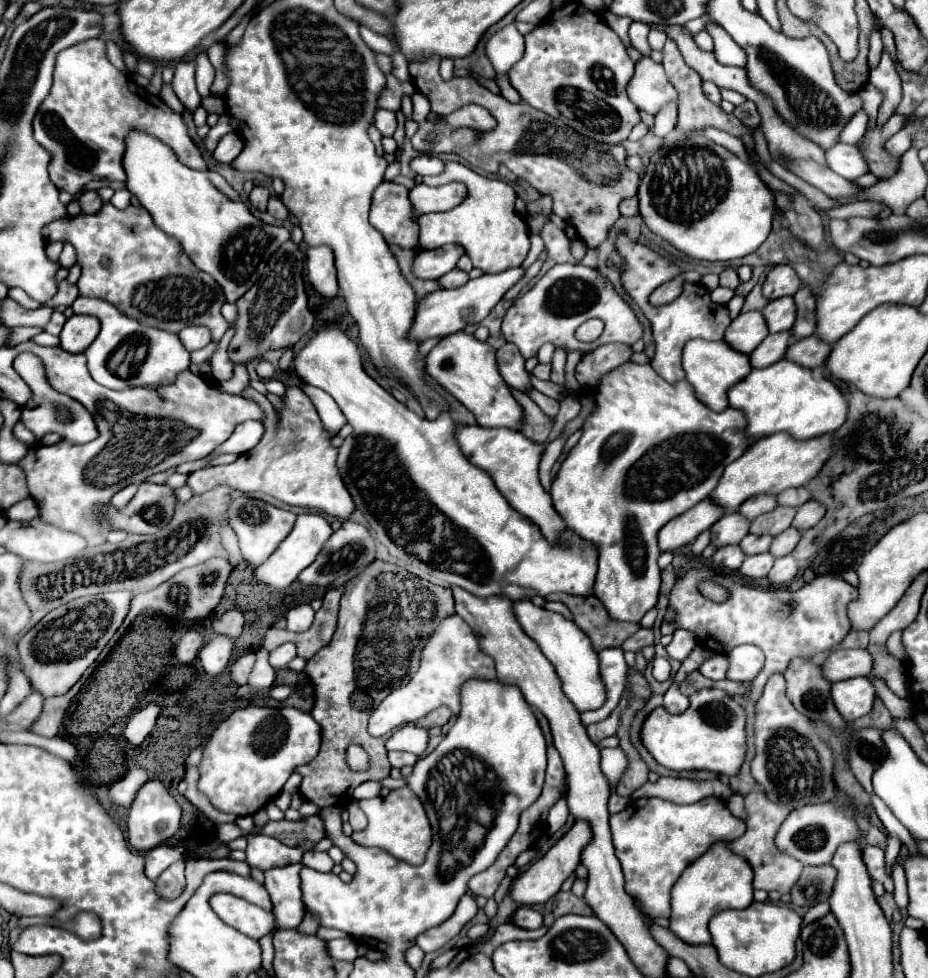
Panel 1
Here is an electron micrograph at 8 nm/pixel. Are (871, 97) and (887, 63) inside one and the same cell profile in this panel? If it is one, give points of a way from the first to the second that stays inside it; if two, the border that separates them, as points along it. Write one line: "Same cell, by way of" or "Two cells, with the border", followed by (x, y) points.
Two cells, with the border (868, 83), (878, 88), (885, 96), (882, 105), (879, 107), (877, 125)

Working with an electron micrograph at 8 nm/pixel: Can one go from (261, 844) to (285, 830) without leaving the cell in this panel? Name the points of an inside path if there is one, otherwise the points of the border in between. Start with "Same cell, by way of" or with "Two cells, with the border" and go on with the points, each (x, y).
Two cells, with the border (261, 833), (274, 837), (275, 839), (281, 841), (281, 843), (289, 847), (300, 847)

